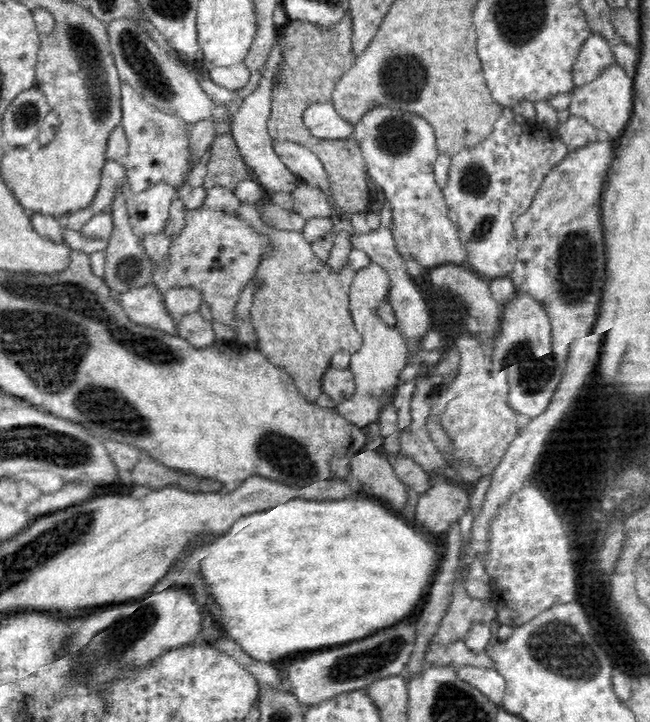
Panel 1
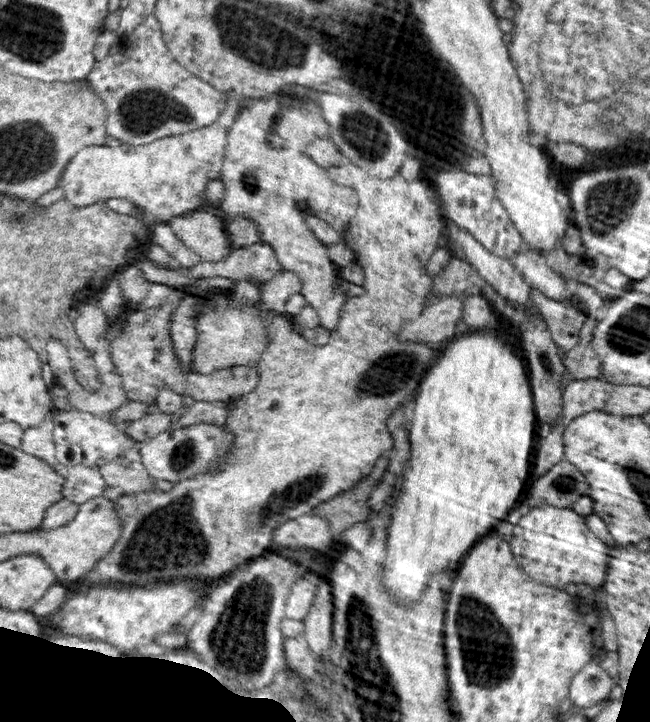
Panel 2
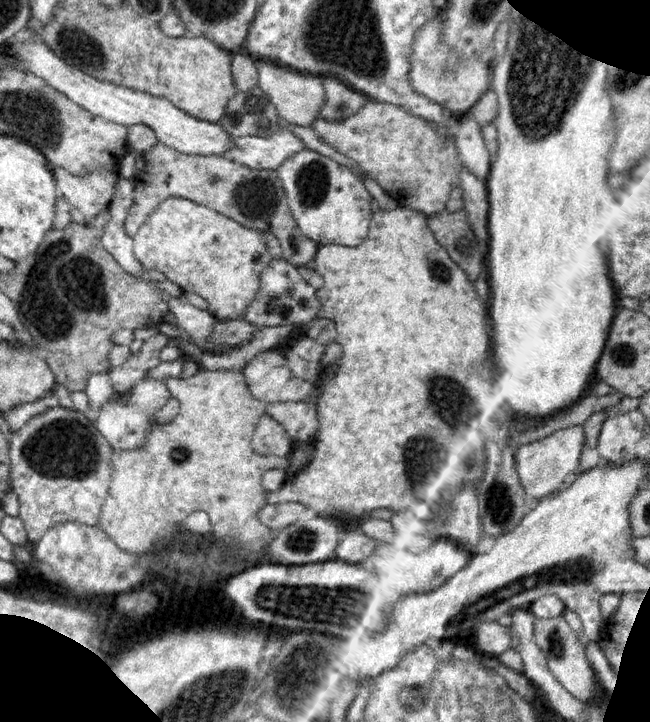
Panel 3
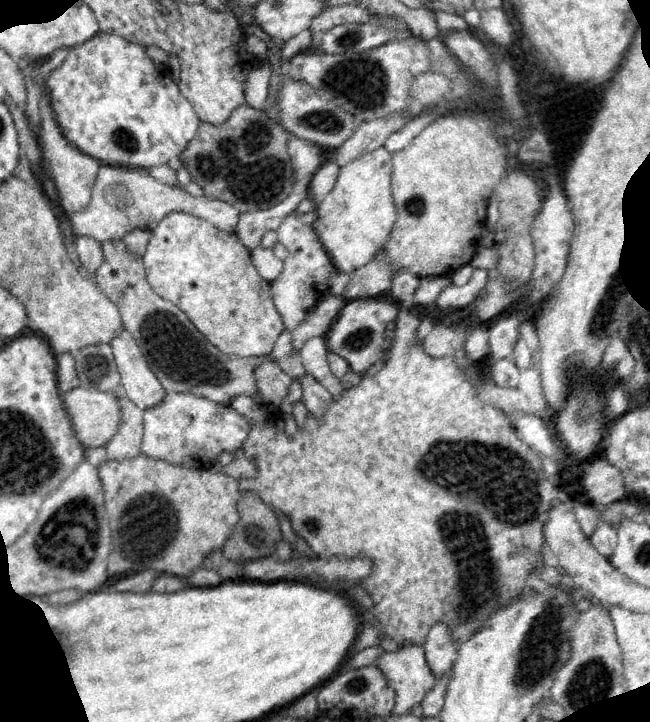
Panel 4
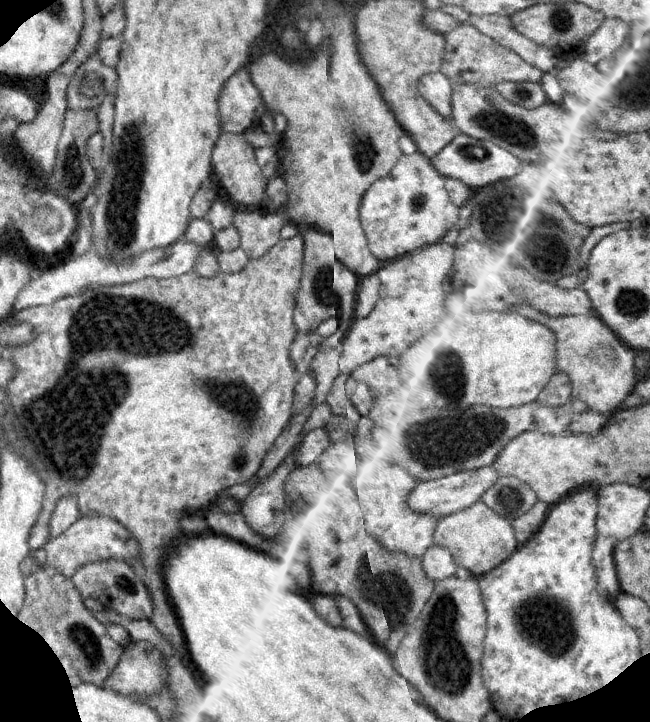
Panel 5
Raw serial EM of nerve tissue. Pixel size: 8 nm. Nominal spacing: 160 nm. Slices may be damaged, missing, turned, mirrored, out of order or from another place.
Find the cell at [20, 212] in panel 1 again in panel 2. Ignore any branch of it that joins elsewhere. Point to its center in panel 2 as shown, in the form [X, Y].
[71, 551]

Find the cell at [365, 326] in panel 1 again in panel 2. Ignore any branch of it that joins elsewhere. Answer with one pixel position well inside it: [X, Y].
[263, 181]

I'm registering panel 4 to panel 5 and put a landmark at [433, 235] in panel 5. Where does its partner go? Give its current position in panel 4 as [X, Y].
[325, 223]

